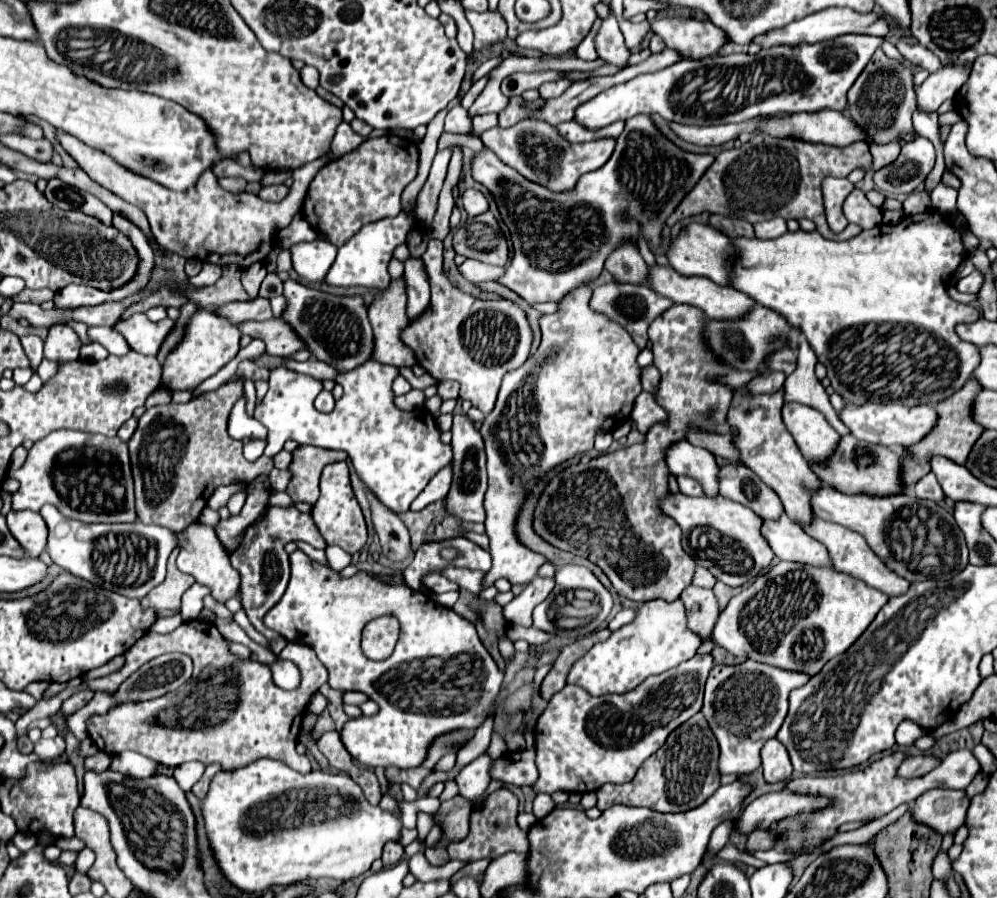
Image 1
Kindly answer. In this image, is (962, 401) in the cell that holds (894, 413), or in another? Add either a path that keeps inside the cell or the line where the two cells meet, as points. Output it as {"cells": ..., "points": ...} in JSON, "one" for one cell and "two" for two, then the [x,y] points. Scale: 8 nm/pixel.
{"cells":"two","points":[[908,447],[917,445],[929,432],[933,431],[938,422],[938,414],[935,407]]}

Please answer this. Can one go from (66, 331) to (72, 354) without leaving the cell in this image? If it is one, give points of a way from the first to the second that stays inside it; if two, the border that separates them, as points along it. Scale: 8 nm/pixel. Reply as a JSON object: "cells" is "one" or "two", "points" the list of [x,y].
{"cells":"one","points":[[65,349]]}

